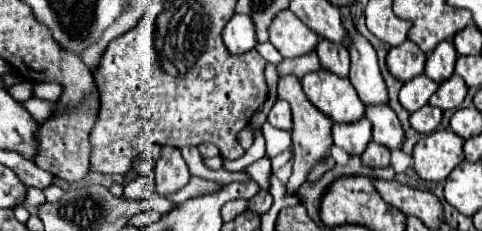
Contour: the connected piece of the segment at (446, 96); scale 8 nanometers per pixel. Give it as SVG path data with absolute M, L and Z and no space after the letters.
M452 75L446 83L440 83L438 91L430 97L430 105L438 107L438 109L458 109L466 97L466 83L462 81L462 77Z

